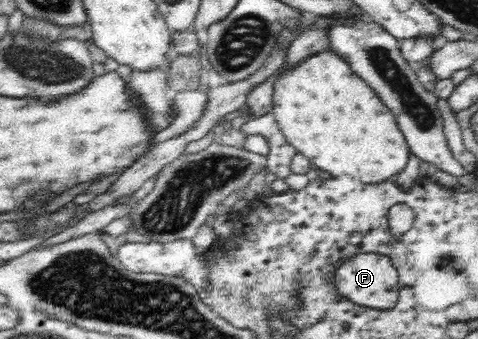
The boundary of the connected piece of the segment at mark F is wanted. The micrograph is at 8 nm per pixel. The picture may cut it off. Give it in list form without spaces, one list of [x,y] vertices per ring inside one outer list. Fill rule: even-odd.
[[[381,253],[346,254],[331,265],[327,277],[330,277],[331,291],[338,300],[374,309],[388,309],[397,303],[399,272],[391,259]]]

